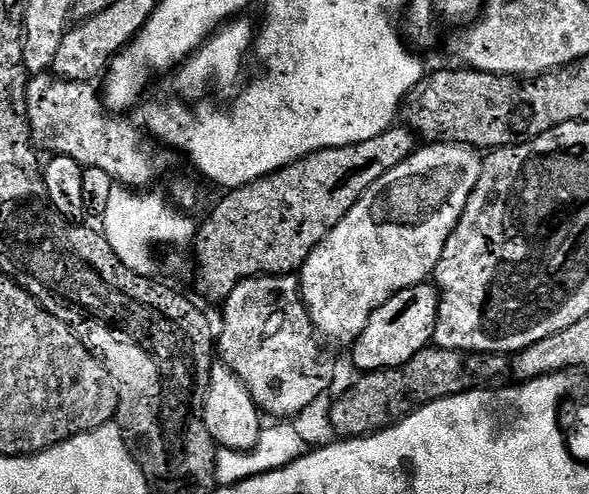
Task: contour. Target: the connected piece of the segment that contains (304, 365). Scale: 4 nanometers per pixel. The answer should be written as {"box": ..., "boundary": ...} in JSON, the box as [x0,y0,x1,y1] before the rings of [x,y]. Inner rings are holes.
{"box":[215,274,329,420],"boundary":[[[265,274],[257,275],[255,277],[244,278],[239,285],[236,286],[231,294],[225,298],[222,303],[223,316],[221,318],[221,330],[219,326],[219,337],[215,342],[215,350],[219,355],[220,361],[235,372],[235,376],[239,376],[239,380],[245,385],[245,388],[250,396],[252,396],[257,409],[261,411],[262,415],[271,417],[273,420],[293,420],[296,414],[301,414],[325,389],[329,386],[329,378],[325,374],[321,374],[325,370],[325,366],[321,362],[313,362],[313,350],[309,345],[315,339],[315,331],[310,325],[310,314],[306,310],[305,302],[301,296],[300,279],[296,275],[286,274]]]}

